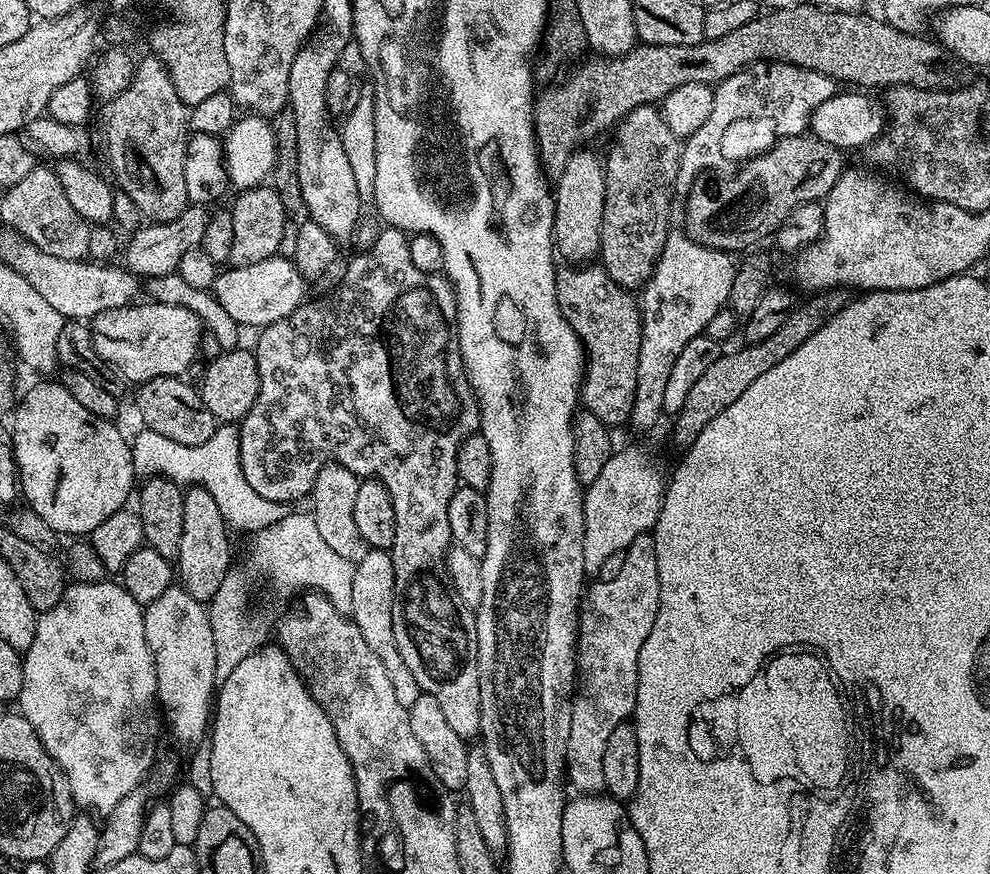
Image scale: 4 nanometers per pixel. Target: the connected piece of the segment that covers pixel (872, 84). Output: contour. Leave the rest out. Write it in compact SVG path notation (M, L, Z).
M818 6L774 8L756 15L753 20L746 22L746 26L726 34L726 38L704 39L701 44L682 46L640 42L623 56L609 58L600 54L592 58L596 60L585 59L571 69L573 72L561 84L552 84L541 92L539 89L535 97L532 105L532 126L536 130L536 151L540 153L541 165L545 169L553 168L553 173L558 174L573 152L587 145L584 143L594 139L599 132L608 127L611 129L627 112L634 110L639 104L659 105L666 98L666 94L670 94L670 90L678 90L678 86L687 86L689 82L718 85L730 74L747 68L757 60L781 60L787 64L802 66L806 70L821 72L823 76L828 76L841 85L859 86L864 90L872 90L868 88L884 90L897 84L915 88L951 90L967 81L964 79L967 78L969 69L935 39L927 40L924 34L903 32L883 18L875 20L868 15L858 12L828 12Z

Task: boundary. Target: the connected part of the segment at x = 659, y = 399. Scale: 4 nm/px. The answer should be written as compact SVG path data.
M683 230L669 231L652 276L642 289L638 390L634 390L631 427L644 432L659 422L664 403L669 399L666 381L670 378L670 369L678 354L682 354L686 342L701 335L710 318L727 305L735 273L736 264L729 253L702 246Z

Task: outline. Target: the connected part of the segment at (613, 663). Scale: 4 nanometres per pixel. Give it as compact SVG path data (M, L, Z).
M645 534L634 538L634 542L630 542L628 551L622 562L622 570L618 570L618 574L614 574L614 578L609 580L597 579L596 584L589 583L586 591L583 593L580 601L580 623L576 633L576 675L578 677L574 685L575 699L572 701L572 717L570 718L570 738L566 742L566 754L564 762L566 765L566 780L569 785L573 784L580 794L596 794L604 788L604 775L602 774L602 757L606 751L606 741L610 739L610 730L614 730L614 726L625 723L635 713L636 710L636 691L638 690L638 654L642 650L642 642L646 642L646 634L650 634L650 626L654 626L654 618L658 614L658 602L660 601L660 583L658 582L658 558L654 550L654 542L651 535Z

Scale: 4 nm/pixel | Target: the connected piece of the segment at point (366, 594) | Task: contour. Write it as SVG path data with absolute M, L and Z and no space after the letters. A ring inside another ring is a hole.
M374 548L362 558L362 562L354 565L354 591L352 593L352 611L350 618L362 630L362 638L366 638L366 643L374 654L378 654L378 659L382 661L382 666L386 666L386 674L390 674L390 683L394 686L394 695L398 697L398 702L402 702L404 708L414 706L414 698L421 694L418 682L414 682L414 674L410 674L410 666L406 666L406 661L402 659L402 654L398 651L398 642L394 642L394 562L391 551Z

